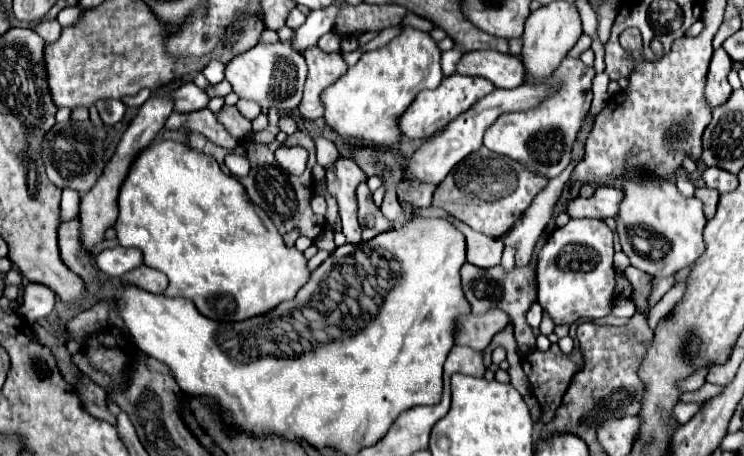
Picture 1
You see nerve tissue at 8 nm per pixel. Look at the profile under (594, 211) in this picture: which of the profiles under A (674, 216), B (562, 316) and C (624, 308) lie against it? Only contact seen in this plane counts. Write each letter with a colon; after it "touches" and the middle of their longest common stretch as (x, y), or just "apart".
A: touches (620, 203)
B: touches (588, 217)
C: apart

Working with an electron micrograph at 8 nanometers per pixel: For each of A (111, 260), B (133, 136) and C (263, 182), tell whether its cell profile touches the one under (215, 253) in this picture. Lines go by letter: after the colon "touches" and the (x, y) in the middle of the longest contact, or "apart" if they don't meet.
A: touches (136, 247)
B: touches (124, 180)
C: touches (270, 221)

